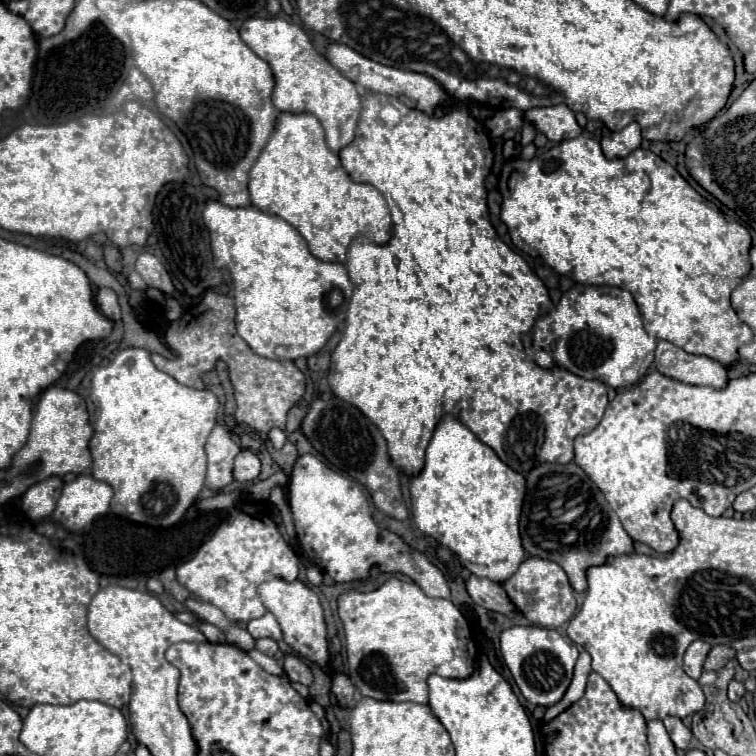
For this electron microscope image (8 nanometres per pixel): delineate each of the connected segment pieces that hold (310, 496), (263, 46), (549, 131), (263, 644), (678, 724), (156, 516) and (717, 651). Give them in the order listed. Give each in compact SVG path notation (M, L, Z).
M303 454L295 462L287 486L287 500L293 512L297 538L305 554L321 572L329 574L335 582L365 580L371 566L377 564L383 572L407 574L431 598L451 596L449 584L437 566L433 566L417 550L409 548L397 534L381 530L373 522L361 486L350 476L327 468L313 454Z
M249 18L239 28L241 40L263 58L275 76L271 100L279 112L309 112L317 116L325 130L327 148L339 152L355 136L355 126L361 112L361 98L351 80L339 74L311 44L301 26L283 18Z
M557 104L549 108L531 108L525 112L525 118L535 124L539 132L543 132L551 142L575 138L581 134L581 126L575 120L575 114L567 108L567 104Z
M261 638L261 640L257 640L257 642L255 642L255 648L257 648L259 652L267 654L267 656L275 656L275 652L279 650L277 642L271 640L271 638Z
M667 716L667 718L663 720L663 724L665 724L671 740L675 742L675 746L677 746L679 750L685 750L685 748L689 746L689 740L691 740L691 730L681 722L681 718Z
M125 348L117 352L109 366L93 372L88 399L95 404L95 415L89 417L93 426L93 436L89 440L89 452L93 458L91 474L115 490L111 512L149 526L167 528L181 522L183 514L205 484L205 442L217 420L217 396L209 390L183 386L169 374L157 370L147 350Z
M715 646L705 660L705 670L721 670L733 656L735 650L731 646Z

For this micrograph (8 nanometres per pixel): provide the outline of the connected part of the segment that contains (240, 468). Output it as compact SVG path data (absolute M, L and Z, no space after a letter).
M241 450L235 458L235 480L247 484L253 482L261 472L261 460L251 450Z

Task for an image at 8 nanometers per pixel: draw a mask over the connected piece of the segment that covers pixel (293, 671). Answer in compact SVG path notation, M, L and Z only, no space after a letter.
M285 654L285 672L289 674L289 678L293 682L299 682L299 684L305 684L305 686L309 686L313 682L311 668L297 654Z

